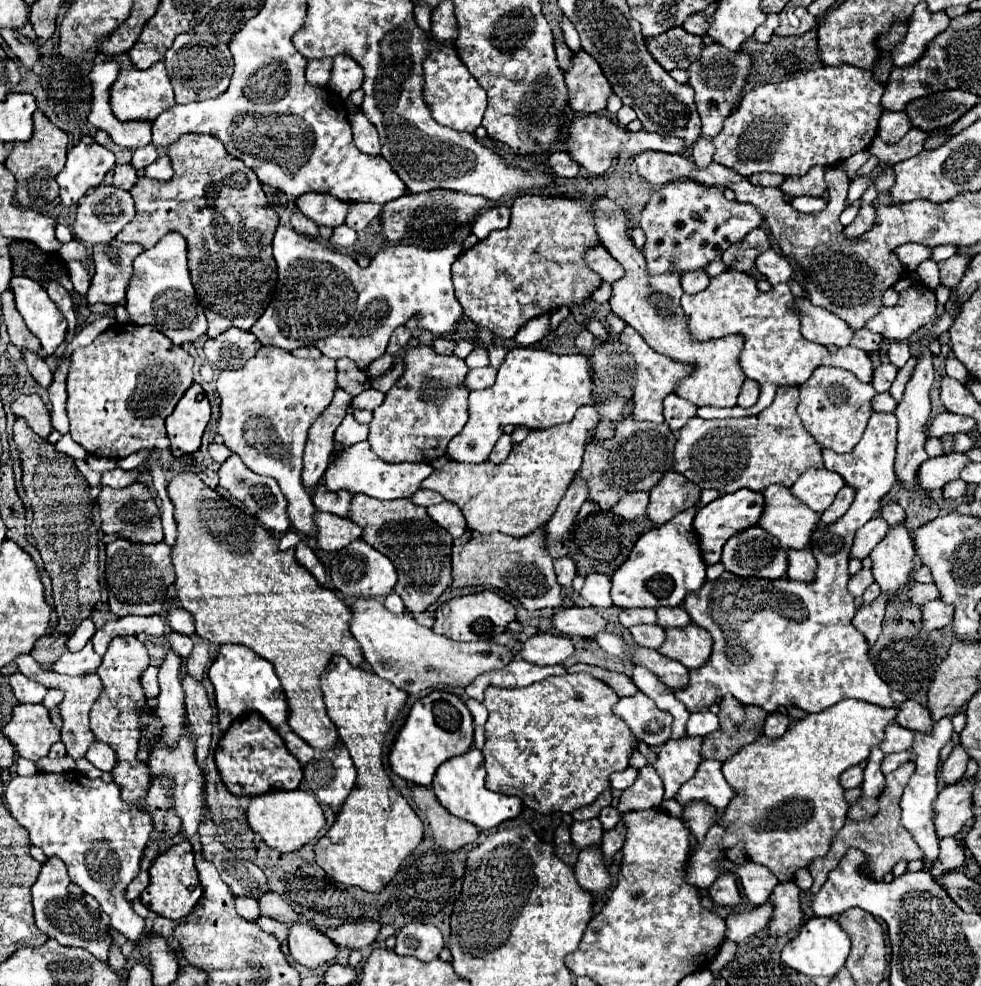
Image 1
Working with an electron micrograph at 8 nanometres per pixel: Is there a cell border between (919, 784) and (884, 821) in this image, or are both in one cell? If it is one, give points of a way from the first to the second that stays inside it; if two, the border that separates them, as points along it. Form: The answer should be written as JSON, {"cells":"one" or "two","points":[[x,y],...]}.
{"cells":"two","points":[[912,760],[915,763],[915,771],[912,773],[900,799],[900,823],[922,848],[925,855],[924,860]]}

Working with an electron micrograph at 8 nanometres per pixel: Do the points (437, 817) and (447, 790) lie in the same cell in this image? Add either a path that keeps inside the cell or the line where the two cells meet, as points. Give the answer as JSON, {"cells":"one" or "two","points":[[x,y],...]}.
{"cells":"two","points":[[431,787],[438,801],[445,807],[445,810],[449,811],[449,814],[473,823],[480,830]]}

